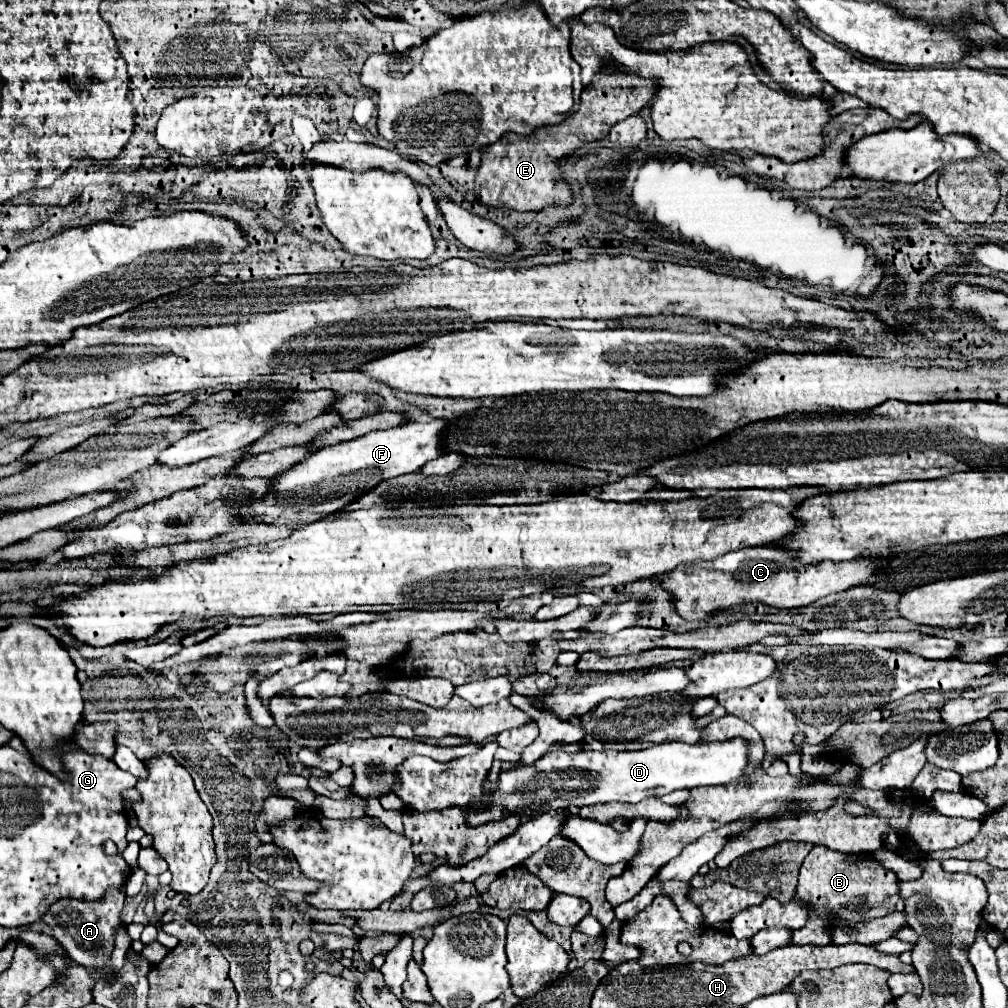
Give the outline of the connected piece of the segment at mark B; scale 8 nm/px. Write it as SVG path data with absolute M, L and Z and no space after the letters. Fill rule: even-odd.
M814 846L804 858L794 898L808 904L812 910L808 924L798 930L798 944L816 946L826 946L830 942L828 926L832 916L858 924L886 916L894 910L904 910L904 900L900 900L900 880L896 872L886 870L872 854L842 854L824 846Z

